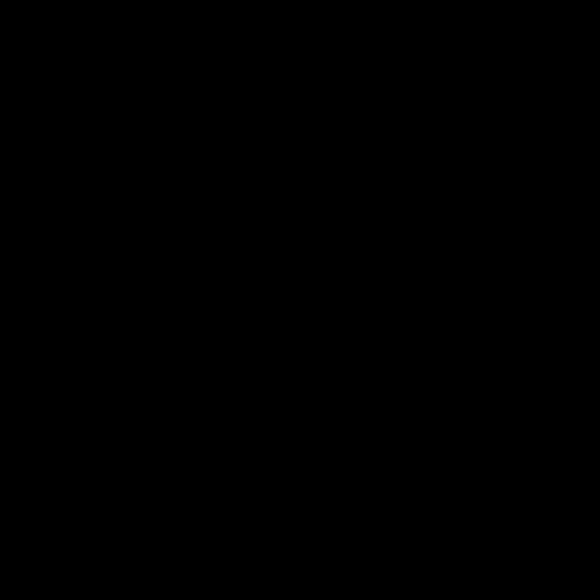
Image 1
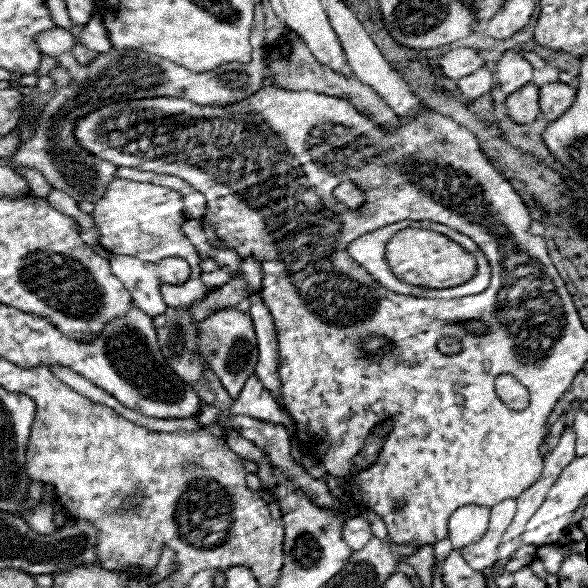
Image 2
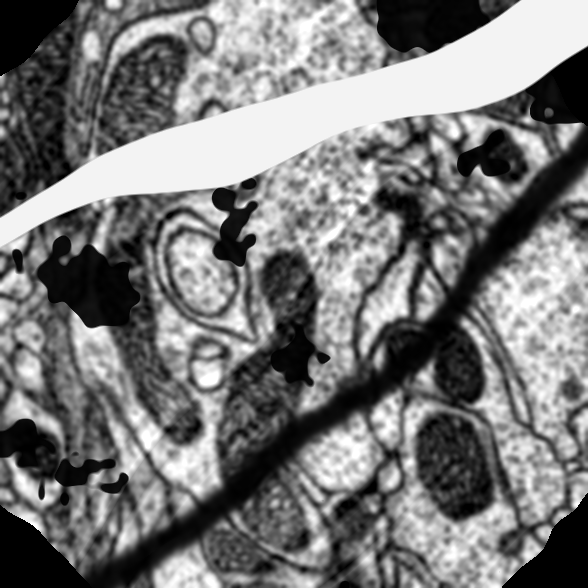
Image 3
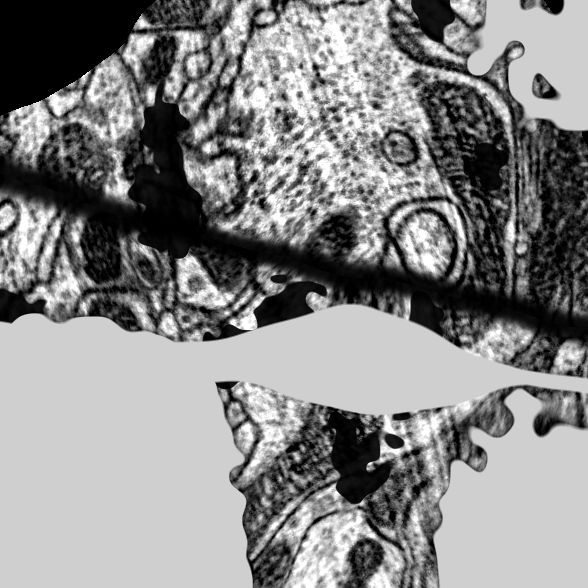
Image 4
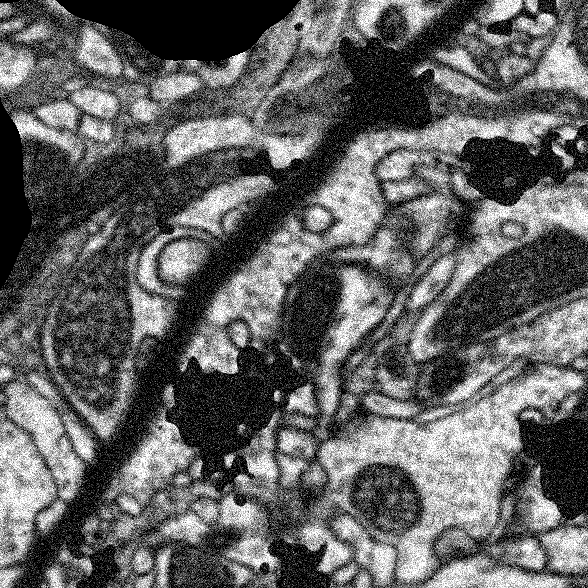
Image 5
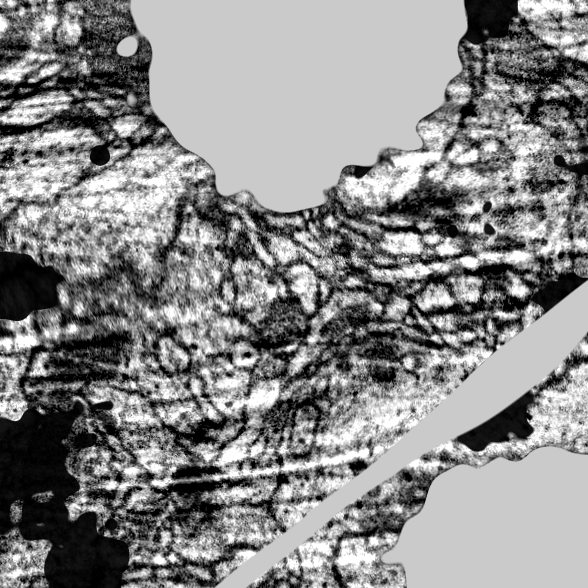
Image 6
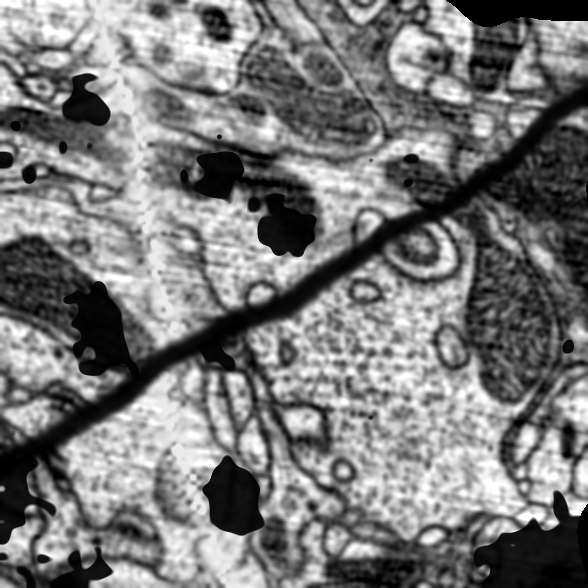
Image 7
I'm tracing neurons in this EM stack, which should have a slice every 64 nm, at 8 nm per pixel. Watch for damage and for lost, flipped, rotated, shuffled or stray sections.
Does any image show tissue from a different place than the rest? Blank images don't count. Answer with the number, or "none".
6

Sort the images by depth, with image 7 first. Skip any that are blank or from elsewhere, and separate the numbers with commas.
7, 5, 4, 3, 2

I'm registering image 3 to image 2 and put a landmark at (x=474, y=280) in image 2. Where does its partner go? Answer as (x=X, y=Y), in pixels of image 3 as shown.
(x=184, y=222)

